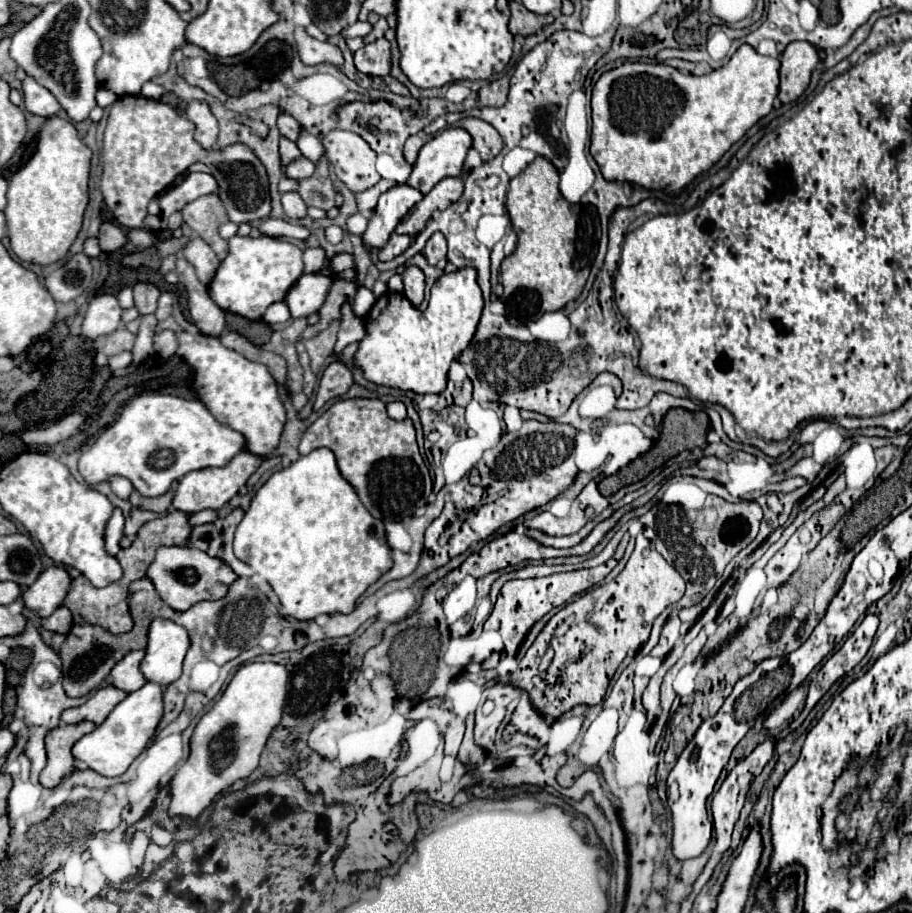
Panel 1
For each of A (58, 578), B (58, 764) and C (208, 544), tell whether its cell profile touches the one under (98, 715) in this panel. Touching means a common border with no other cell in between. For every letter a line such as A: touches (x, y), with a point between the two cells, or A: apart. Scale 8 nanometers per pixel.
A: apart
B: touches (78, 722)
C: apart

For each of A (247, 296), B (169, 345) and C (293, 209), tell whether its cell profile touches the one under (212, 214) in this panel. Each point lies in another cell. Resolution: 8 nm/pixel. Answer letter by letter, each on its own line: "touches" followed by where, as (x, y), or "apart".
A: touches (227, 251)
B: apart
C: apart

